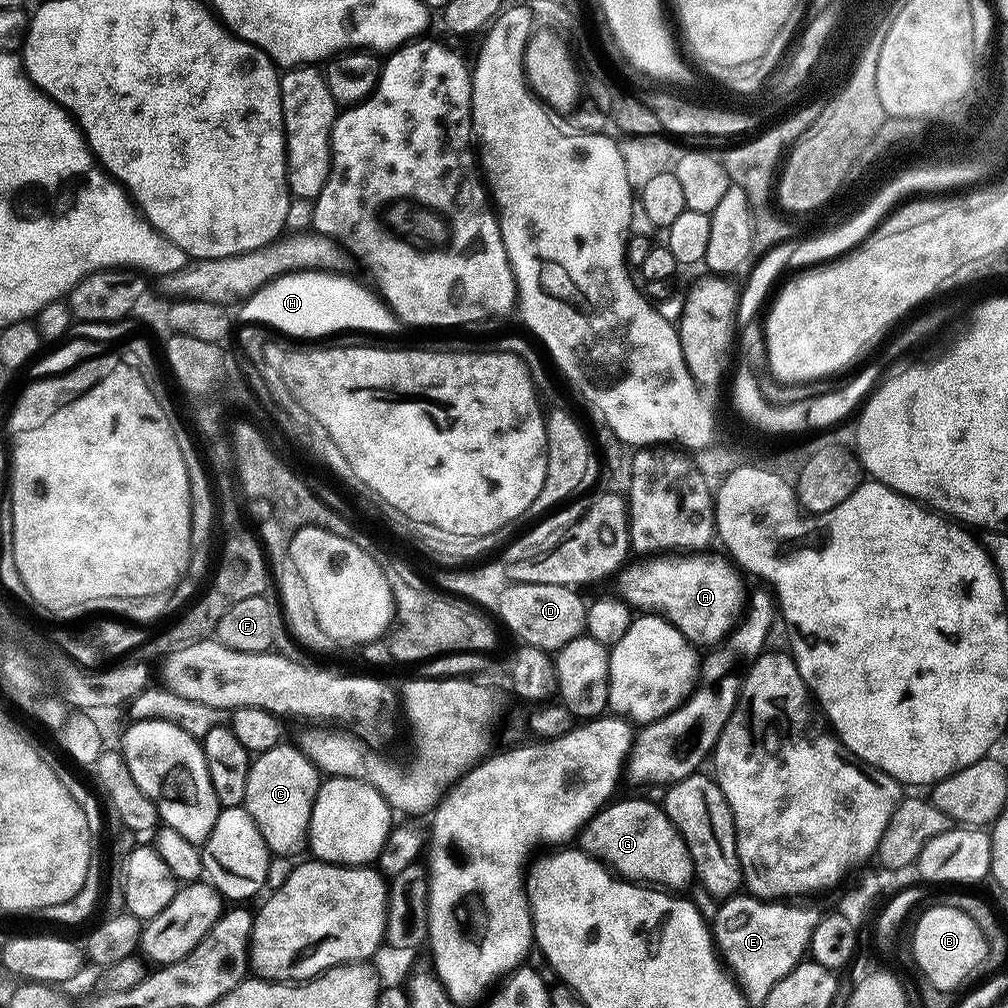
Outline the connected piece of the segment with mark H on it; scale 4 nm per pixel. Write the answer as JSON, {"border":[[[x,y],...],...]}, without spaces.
{"border":[[[312,269],[291,272],[269,281],[250,294],[238,312],[241,323],[270,326],[300,338],[326,336],[344,330],[372,332],[392,336],[403,331],[404,325],[391,309],[369,288],[360,286],[343,273]]]}

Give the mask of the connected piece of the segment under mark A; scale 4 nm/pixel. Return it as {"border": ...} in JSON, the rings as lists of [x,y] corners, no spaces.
{"border":[[[670,554],[665,558],[651,559],[654,561],[650,564],[629,563],[619,577],[619,580],[621,579],[621,590],[619,589],[619,591],[622,593],[623,599],[627,600],[633,609],[647,610],[652,614],[662,613],[664,619],[670,621],[675,628],[679,628],[680,633],[687,640],[691,640],[693,645],[708,644],[704,646],[715,646],[736,627],[746,607],[745,577],[723,555],[721,555],[722,557],[708,555]]]}

